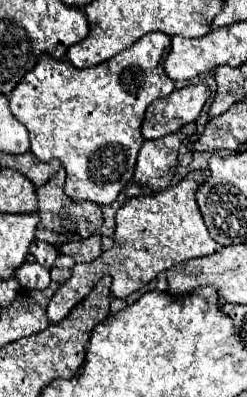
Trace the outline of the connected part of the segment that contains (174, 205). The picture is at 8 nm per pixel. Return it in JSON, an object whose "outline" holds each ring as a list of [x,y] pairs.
{"outline":[[[194,170],[184,176],[176,186],[152,194],[152,196],[136,196],[126,200],[122,208],[116,210],[116,232],[114,246],[102,252],[94,262],[76,264],[72,268],[70,280],[66,280],[52,296],[46,312],[52,322],[64,320],[64,316],[88,296],[92,286],[102,276],[112,276],[112,294],[116,298],[128,298],[132,292],[146,286],[160,272],[172,268],[174,264],[186,262],[190,258],[202,258],[216,252],[216,242],[210,238],[208,228],[202,220],[194,194],[198,186],[208,178],[210,170]]]}

